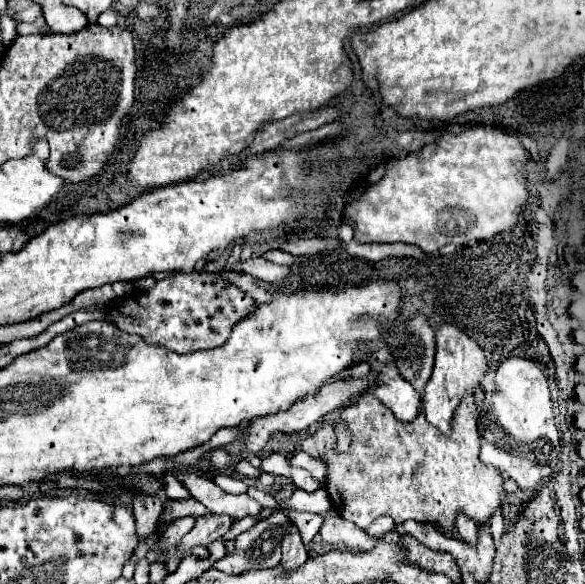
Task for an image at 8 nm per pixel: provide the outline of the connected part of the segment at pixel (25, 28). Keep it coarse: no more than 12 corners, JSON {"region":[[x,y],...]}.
{"region":[[37,19],[39,27],[34,23],[18,23],[16,35],[30,35],[38,33],[42,25],[46,25],[43,19]]}

